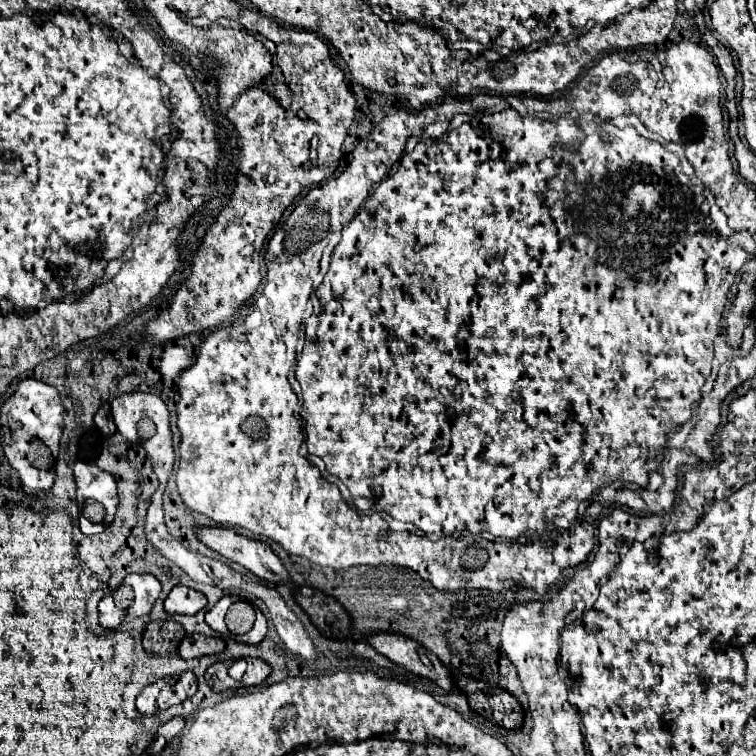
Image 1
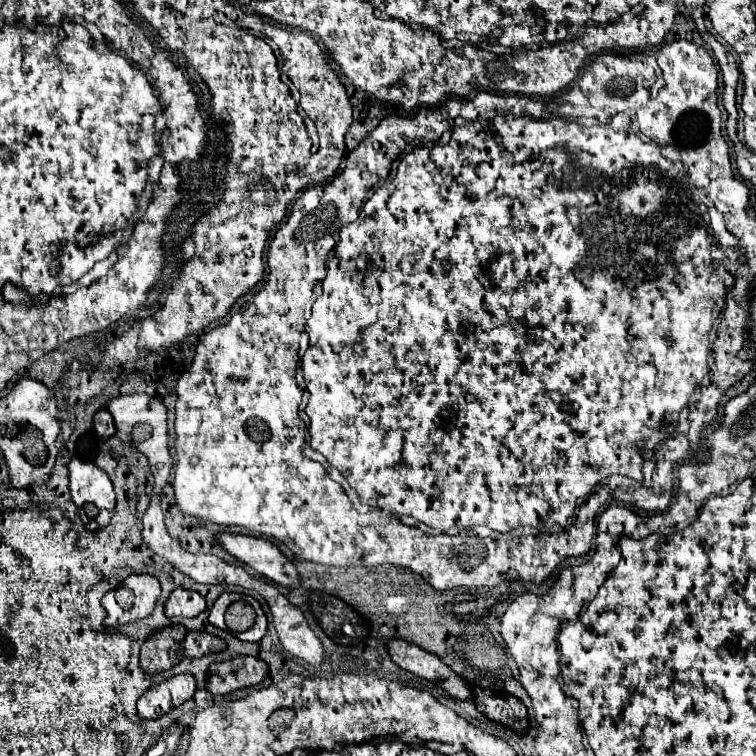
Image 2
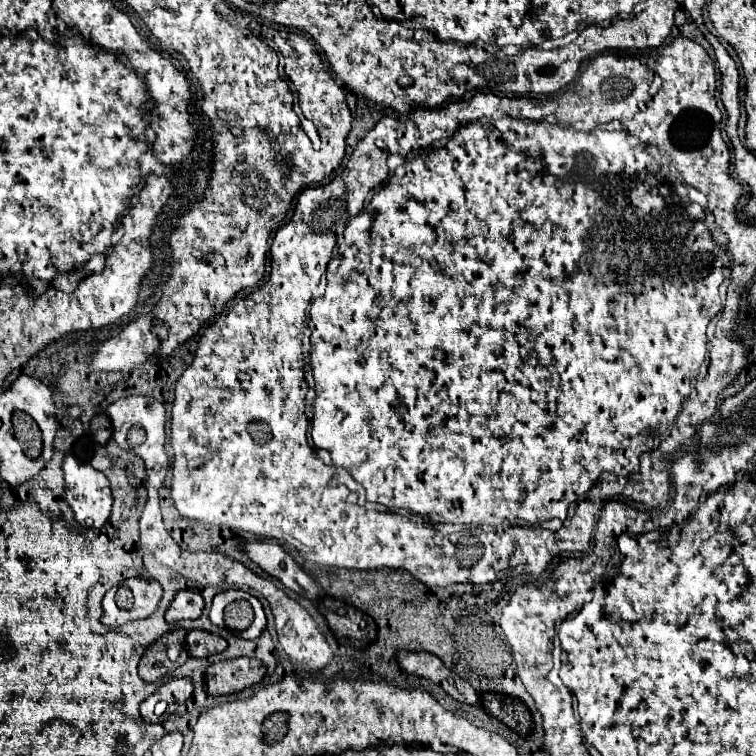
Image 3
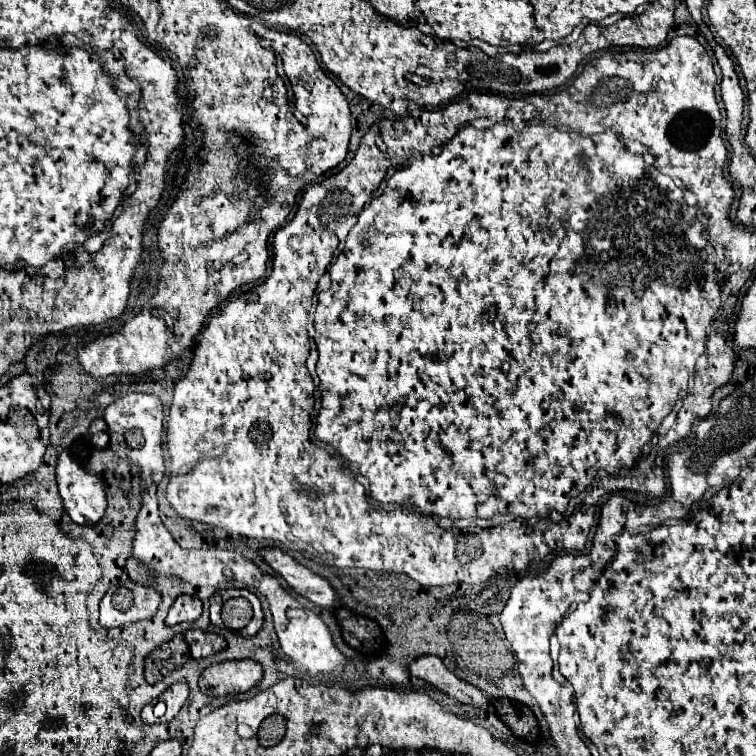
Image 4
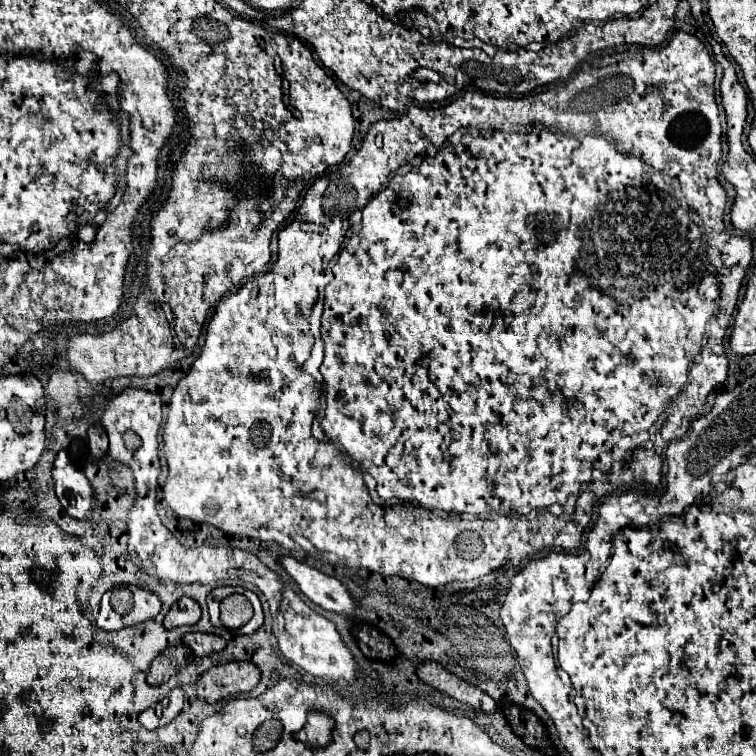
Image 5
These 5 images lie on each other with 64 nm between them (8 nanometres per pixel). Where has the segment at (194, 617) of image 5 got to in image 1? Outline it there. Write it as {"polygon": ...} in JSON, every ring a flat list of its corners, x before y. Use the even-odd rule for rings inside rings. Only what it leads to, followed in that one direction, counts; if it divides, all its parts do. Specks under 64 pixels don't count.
{"polygon":[[174,586,164,600,168,614,196,614,206,606,206,596,188,586]]}

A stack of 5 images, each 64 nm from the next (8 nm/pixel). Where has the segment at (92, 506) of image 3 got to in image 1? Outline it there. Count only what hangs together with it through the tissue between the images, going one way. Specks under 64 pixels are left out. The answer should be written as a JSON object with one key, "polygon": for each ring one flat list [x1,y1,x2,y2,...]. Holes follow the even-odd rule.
{"polygon":[[76,462,74,478,78,484,78,504,84,504,86,500,98,500,106,508,106,524,110,524,118,508,114,476,110,476,96,464]]}

